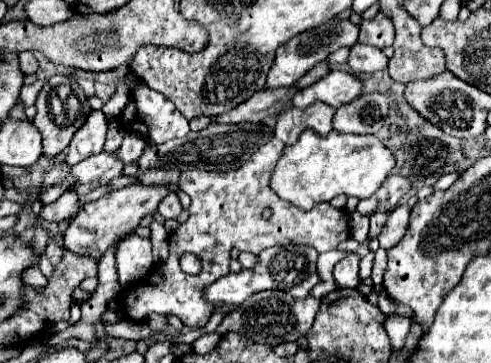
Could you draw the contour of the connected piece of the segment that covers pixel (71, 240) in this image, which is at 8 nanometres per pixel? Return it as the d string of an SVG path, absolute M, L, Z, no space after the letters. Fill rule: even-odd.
M129 185L119 191L107 193L97 201L85 203L81 211L75 215L75 219L69 223L65 235L63 235L63 245L67 251L75 255L87 255L93 259L101 259L101 255L113 247L117 241L127 237L129 233L135 231L139 221L147 215L157 211L157 203L167 195L167 187L145 187L145 185Z

